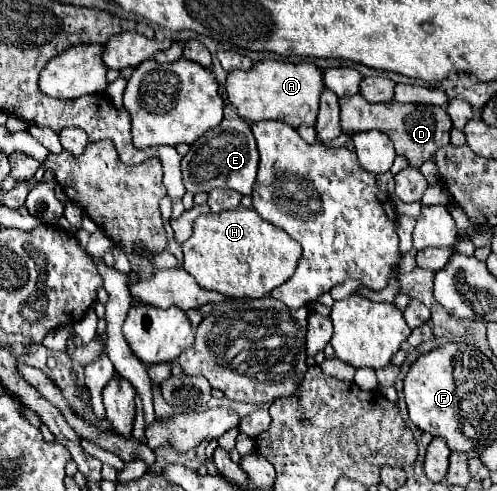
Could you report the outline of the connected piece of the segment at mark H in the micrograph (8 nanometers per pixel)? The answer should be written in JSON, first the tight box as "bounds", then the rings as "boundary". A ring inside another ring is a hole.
{"bounds":[183,206,301,298],"boundary":[[[239,206],[195,220],[191,238],[183,244],[183,270],[205,290],[229,298],[261,298],[287,282],[301,258],[301,246],[281,228],[265,222],[253,208]]]}

